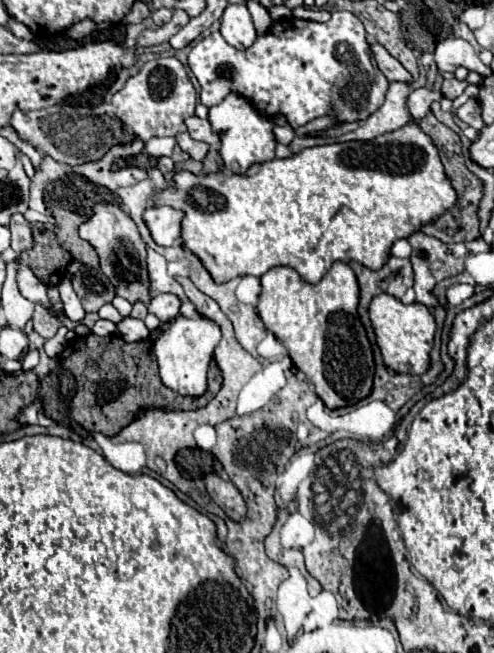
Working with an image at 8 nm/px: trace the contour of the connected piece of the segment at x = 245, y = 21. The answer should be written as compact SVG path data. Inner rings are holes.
M229 4L225 8L225 12L221 16L221 34L231 46L235 46L239 50L245 50L255 42L257 32L255 32L247 6Z

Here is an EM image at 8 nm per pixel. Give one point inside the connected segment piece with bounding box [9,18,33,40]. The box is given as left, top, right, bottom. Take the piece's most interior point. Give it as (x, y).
(20, 30)

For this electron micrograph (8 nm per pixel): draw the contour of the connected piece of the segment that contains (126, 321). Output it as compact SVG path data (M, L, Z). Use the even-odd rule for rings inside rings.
M125 316L125 318L117 324L117 334L119 334L125 342L137 342L137 340L145 340L145 338L149 336L149 328L145 326L143 320Z

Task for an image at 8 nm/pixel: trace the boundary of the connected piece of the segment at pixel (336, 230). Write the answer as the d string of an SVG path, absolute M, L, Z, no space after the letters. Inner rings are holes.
M421 86L407 98L411 122L395 132L381 134L369 142L327 144L305 148L289 158L273 158L253 164L243 174L213 172L197 176L189 170L173 172L173 180L165 190L157 190L153 206L171 206L183 210L181 240L207 268L217 284L237 276L263 276L273 266L291 266L307 282L319 282L335 260L361 262L377 270L389 258L389 246L397 238L407 238L421 224L441 216L457 202L457 194L443 172L437 148L431 138L423 134L417 120L427 114L433 102L433 90Z

